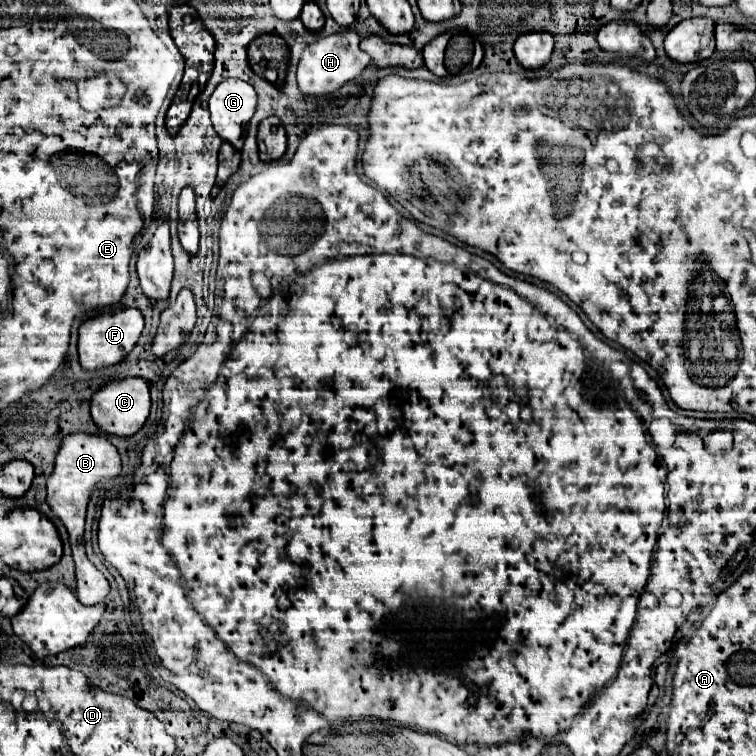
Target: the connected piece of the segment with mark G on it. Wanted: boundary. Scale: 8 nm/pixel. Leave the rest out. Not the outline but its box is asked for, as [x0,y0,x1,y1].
[208,78,256,146]

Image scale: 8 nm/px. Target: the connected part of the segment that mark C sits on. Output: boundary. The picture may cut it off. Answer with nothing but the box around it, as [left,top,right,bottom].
[92,378,150,438]

